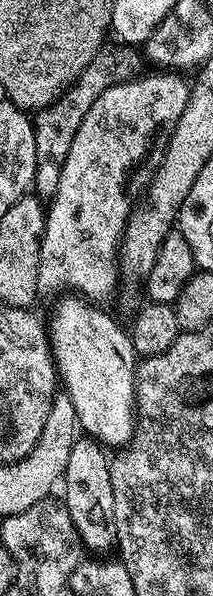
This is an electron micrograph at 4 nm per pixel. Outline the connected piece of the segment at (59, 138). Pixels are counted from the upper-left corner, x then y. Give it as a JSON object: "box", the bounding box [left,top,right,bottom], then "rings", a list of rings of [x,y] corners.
{"box":[33,47,133,198],"rings":[[[125,47],[109,48],[102,48],[101,52],[95,55],[93,62],[84,69],[77,82],[60,99],[36,114],[33,121],[33,134],[37,144],[35,189],[42,198],[52,198],[53,192],[57,190],[61,168],[71,147],[71,139],[75,139],[75,131],[79,131],[79,123],[83,123],[83,115],[87,115],[91,103],[95,103],[95,99],[99,99],[99,95],[103,95],[107,87],[118,85],[120,81],[130,80],[132,73],[129,72],[133,69],[133,57],[129,53],[132,52]]]}

